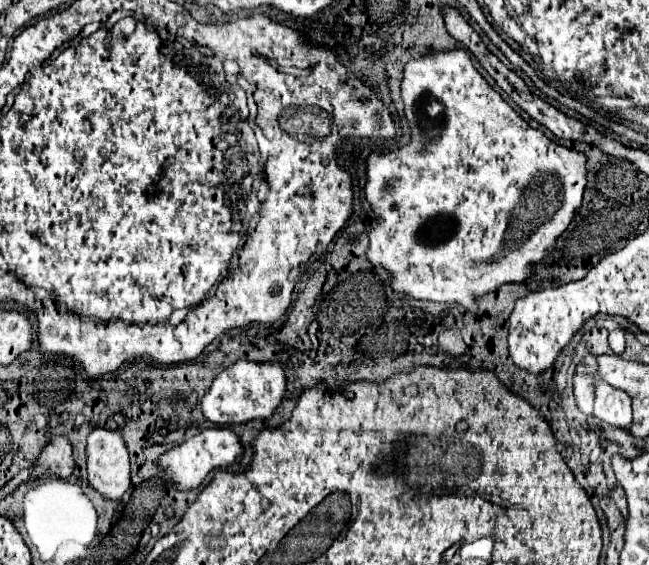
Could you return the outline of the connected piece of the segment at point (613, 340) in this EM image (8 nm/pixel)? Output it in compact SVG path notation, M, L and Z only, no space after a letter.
M616 328L610 332L610 348L616 350L616 354L622 354L624 350L624 330L622 328Z

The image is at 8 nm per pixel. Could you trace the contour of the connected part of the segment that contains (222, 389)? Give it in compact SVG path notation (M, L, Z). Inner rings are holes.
M238 360L236 364L232 364L230 368L226 368L216 376L210 390L202 398L202 412L210 422L218 426L242 424L256 418L266 420L280 404L284 392L286 392L286 378L280 364L272 364L272 362L258 364L258 362Z

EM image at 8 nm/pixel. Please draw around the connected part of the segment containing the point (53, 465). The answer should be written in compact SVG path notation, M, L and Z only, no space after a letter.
M54 438L40 454L40 464L46 466L48 474L56 474L58 478L68 478L74 472L74 454L72 446L66 438Z

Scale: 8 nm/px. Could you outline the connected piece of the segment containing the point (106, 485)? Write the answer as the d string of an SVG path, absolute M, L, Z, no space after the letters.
M96 428L88 436L88 482L108 500L120 500L130 490L128 450L120 434Z

